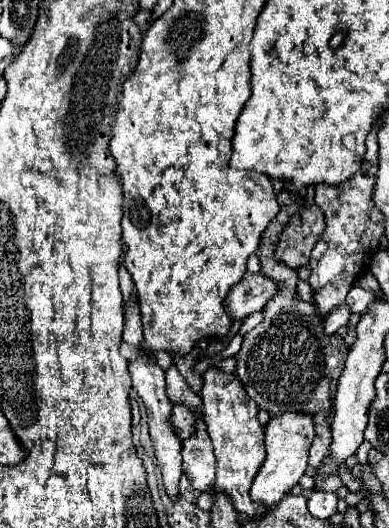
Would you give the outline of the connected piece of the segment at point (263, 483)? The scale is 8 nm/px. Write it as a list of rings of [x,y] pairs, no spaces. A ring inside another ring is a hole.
[[[283,413],[279,417],[271,417],[271,421],[265,425],[265,461],[249,491],[253,501],[265,505],[265,509],[271,509],[291,491],[291,487],[299,483],[299,477],[307,469],[307,455],[313,437],[313,419],[309,415]]]

